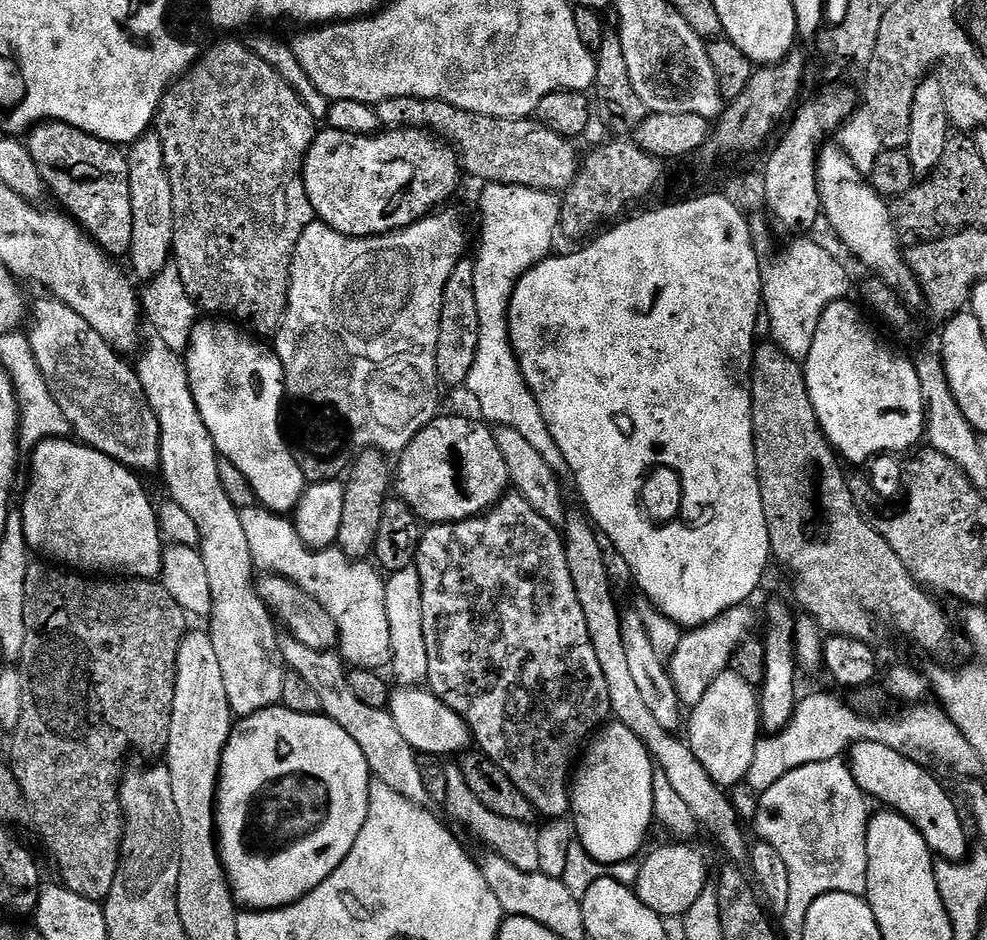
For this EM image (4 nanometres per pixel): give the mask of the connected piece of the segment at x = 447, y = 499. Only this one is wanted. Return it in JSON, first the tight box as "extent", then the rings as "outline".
{"extent":[394,415,510,525],"outline":[[[437,415],[399,453],[400,465],[394,468],[394,492],[421,521],[429,525],[455,524],[471,516],[483,516],[509,491],[510,481],[506,461],[495,441],[494,432],[487,423],[468,416]]]}

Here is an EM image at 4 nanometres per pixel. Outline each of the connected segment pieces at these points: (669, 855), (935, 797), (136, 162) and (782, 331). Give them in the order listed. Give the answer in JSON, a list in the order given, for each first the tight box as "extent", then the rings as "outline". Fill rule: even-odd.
[{"extent":[634,842,709,917],"outline":[[[672,842],[656,848],[639,861],[640,869],[634,885],[636,897],[659,916],[684,917],[704,888],[709,887],[708,860],[696,842]]]},{"extent":[850,741,969,861],"outline":[[[859,741],[850,749],[850,767],[864,795],[881,800],[885,809],[904,816],[926,838],[928,848],[941,860],[963,861],[969,855],[968,832],[952,796],[924,769],[923,763],[904,757],[879,742]]]},{"extent":[127,134,174,282],"outline":[[[145,134],[127,149],[130,170],[130,200],[134,210],[134,238],[132,239],[131,271],[137,281],[151,282],[170,264],[174,253],[174,190],[166,166],[164,141],[159,135]]]},{"extent":[762,238,849,360],"outline":[[[796,238],[792,245],[789,246],[785,252],[780,252],[772,261],[765,263],[762,268],[762,308],[766,313],[766,320],[768,316],[768,324],[772,327],[771,339],[782,349],[785,354],[790,357],[791,360],[803,360],[810,354],[810,346],[814,346],[814,334],[818,330],[818,322],[822,318],[822,314],[828,309],[834,302],[845,299],[849,295],[848,293],[848,272],[823,248],[820,244],[815,244],[814,241],[808,240],[812,238]]]}]

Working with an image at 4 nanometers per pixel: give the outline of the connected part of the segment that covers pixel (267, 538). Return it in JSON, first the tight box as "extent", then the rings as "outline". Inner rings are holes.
{"extent":[240,506,391,664],"outline":[[[263,506],[241,508],[240,517],[246,529],[246,538],[250,541],[252,562],[256,570],[286,577],[327,610],[336,623],[338,648],[345,661],[368,660],[368,664],[372,664],[372,660],[387,660],[391,664],[386,583],[373,563],[350,559],[337,546],[327,549],[308,548],[291,519]]]}

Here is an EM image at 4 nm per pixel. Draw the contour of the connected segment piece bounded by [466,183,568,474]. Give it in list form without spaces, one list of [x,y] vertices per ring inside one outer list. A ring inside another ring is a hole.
[[[513,184],[483,185],[484,193],[480,196],[480,249],[474,253],[476,265],[474,266],[474,298],[478,298],[478,358],[474,358],[474,366],[468,375],[467,391],[472,391],[476,404],[480,407],[479,415],[489,425],[499,427],[512,427],[526,438],[530,445],[542,454],[542,458],[549,463],[550,470],[557,474],[568,472],[566,458],[562,458],[562,450],[554,442],[546,422],[542,418],[542,410],[528,389],[520,364],[510,342],[508,333],[508,307],[510,298],[516,289],[516,283],[525,276],[536,264],[548,259],[553,251],[552,243],[558,240],[560,227],[560,200],[551,192],[543,192],[537,188],[514,186]]]

